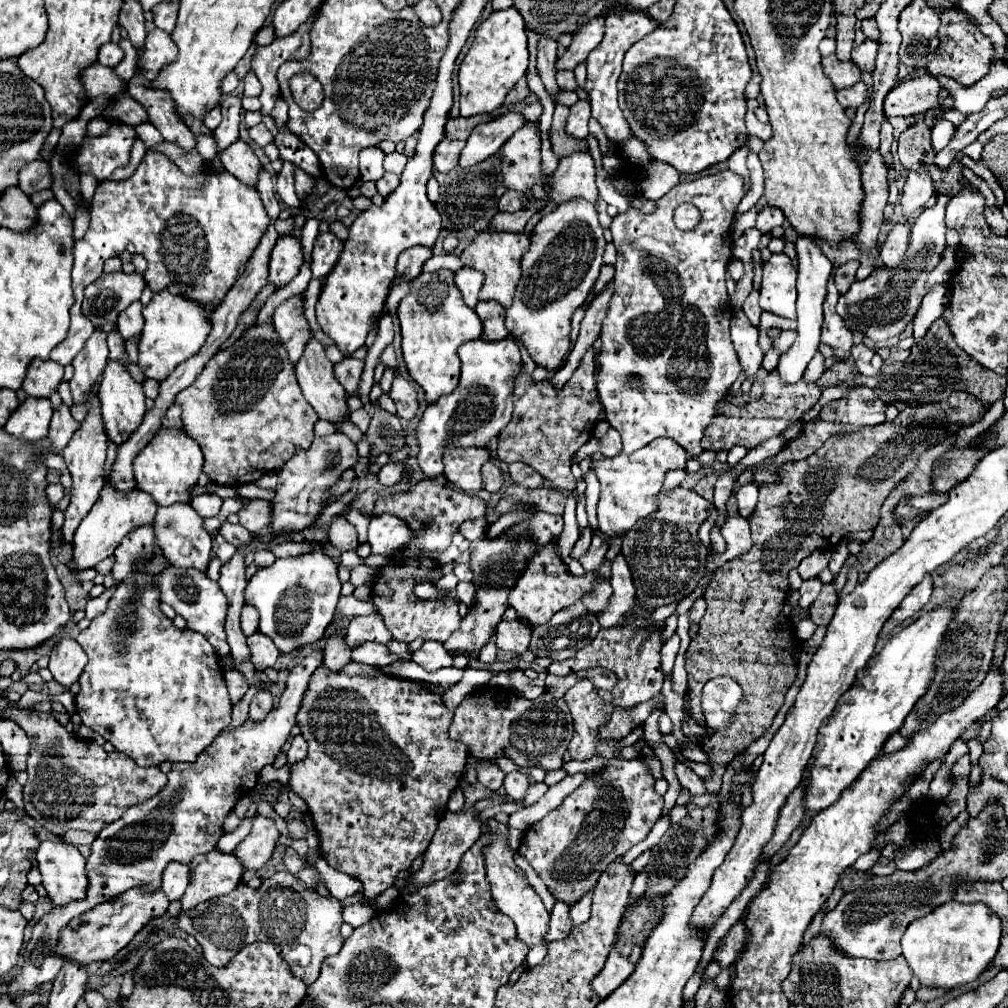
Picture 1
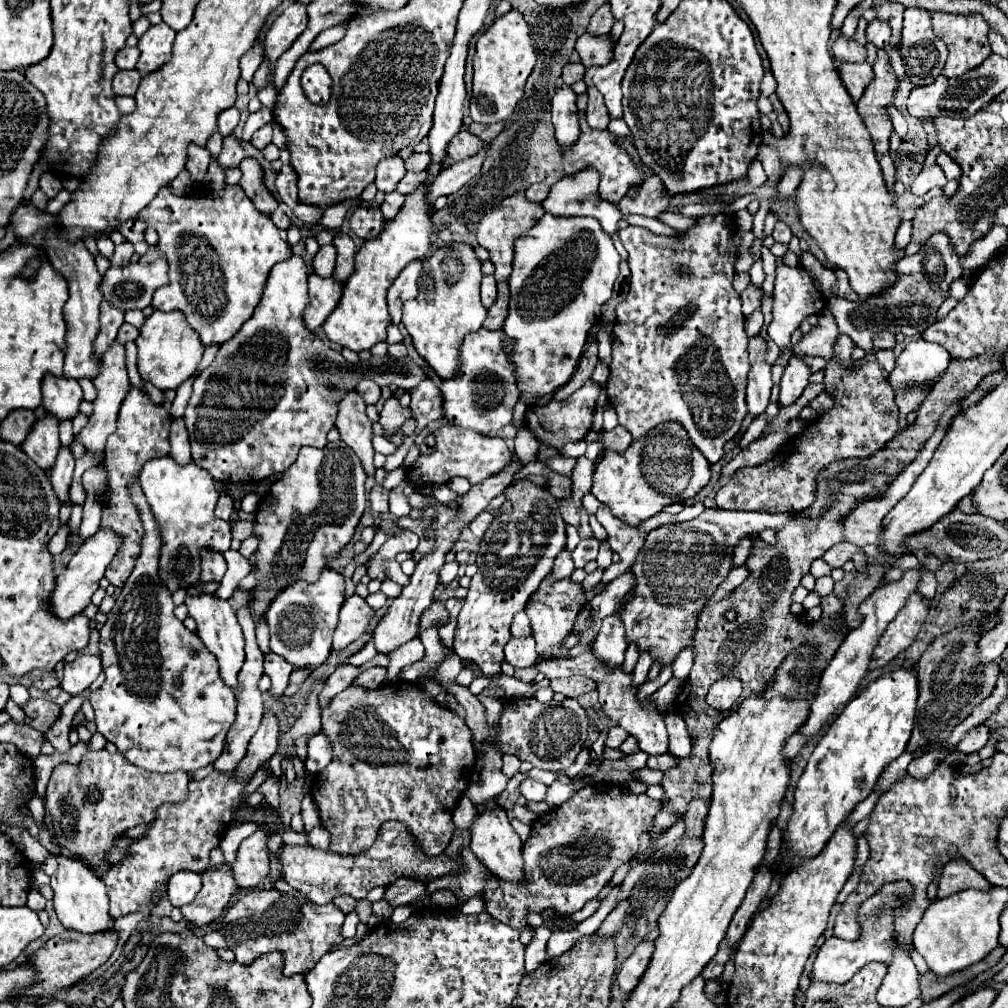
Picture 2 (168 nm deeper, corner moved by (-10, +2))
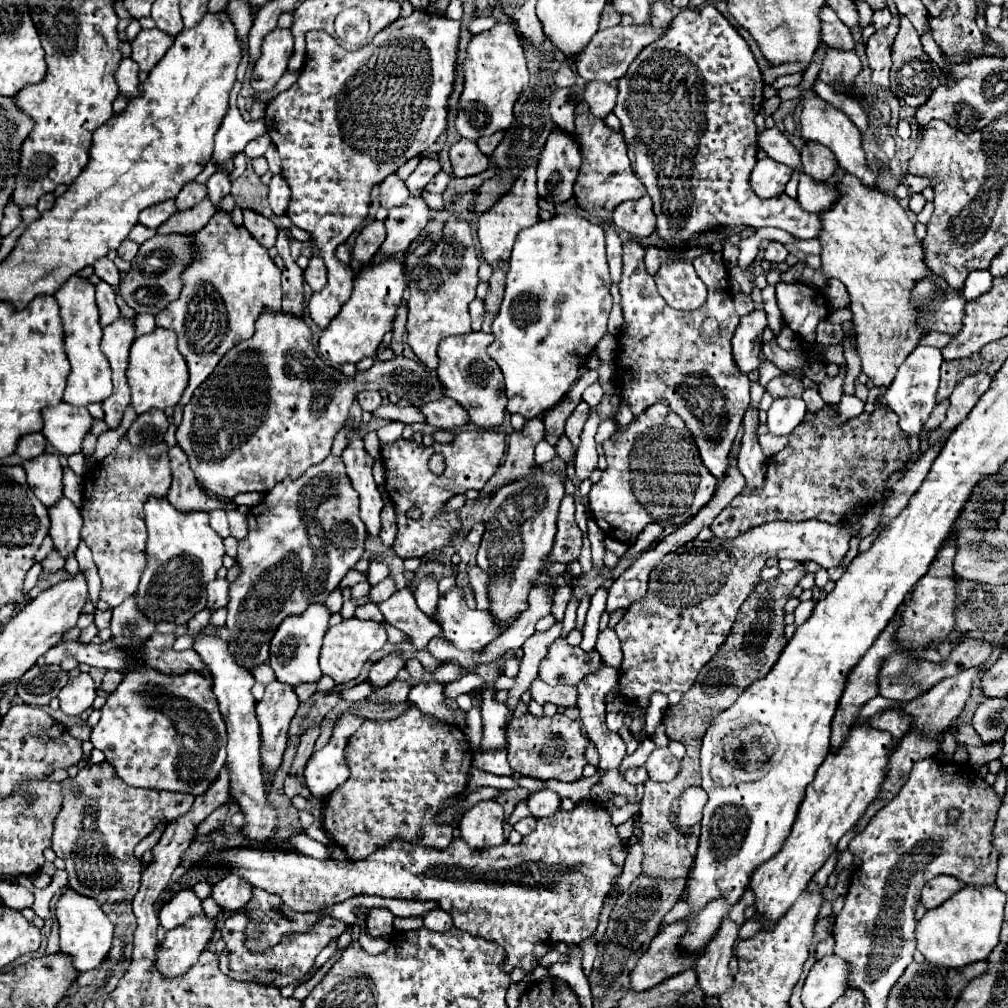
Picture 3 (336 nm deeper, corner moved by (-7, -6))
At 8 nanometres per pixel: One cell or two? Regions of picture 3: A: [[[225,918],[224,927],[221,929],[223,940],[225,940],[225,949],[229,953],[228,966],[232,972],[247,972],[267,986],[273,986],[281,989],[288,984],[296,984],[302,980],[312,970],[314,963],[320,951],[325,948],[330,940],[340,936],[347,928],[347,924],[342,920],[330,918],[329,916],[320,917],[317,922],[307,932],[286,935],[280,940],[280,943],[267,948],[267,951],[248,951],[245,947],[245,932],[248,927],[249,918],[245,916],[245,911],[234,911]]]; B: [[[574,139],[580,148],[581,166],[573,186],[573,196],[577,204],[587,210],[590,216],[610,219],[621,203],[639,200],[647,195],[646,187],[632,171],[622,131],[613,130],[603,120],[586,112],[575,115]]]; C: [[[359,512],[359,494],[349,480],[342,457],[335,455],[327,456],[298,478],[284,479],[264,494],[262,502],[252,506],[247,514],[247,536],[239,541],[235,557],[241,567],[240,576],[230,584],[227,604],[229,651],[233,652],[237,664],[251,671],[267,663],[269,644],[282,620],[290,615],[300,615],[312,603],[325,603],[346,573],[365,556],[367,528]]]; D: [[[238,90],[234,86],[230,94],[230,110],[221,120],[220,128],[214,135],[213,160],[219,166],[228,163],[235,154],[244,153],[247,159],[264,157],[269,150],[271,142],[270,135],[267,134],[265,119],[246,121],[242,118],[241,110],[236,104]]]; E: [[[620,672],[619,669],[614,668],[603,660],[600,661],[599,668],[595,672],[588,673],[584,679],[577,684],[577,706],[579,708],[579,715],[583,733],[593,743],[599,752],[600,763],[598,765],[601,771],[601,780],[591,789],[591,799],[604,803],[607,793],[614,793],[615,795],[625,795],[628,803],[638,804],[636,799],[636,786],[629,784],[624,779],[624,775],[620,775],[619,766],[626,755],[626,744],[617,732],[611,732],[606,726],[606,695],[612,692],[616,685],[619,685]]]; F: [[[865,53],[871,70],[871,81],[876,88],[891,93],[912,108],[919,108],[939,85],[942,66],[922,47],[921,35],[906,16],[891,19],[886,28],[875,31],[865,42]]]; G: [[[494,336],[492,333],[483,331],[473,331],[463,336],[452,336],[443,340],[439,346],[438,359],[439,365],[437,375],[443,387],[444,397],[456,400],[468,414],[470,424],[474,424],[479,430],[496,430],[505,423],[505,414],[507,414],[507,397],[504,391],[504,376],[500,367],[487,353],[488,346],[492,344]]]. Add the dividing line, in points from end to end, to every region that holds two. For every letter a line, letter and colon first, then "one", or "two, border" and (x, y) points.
A: one
B: one
C: one
D: two, border (266, 133), (264, 132), (252, 139), (243, 148), (243, 152)
E: one
F: two, border (899, 18), (898, 28), (890, 48), (889, 90)
G: one

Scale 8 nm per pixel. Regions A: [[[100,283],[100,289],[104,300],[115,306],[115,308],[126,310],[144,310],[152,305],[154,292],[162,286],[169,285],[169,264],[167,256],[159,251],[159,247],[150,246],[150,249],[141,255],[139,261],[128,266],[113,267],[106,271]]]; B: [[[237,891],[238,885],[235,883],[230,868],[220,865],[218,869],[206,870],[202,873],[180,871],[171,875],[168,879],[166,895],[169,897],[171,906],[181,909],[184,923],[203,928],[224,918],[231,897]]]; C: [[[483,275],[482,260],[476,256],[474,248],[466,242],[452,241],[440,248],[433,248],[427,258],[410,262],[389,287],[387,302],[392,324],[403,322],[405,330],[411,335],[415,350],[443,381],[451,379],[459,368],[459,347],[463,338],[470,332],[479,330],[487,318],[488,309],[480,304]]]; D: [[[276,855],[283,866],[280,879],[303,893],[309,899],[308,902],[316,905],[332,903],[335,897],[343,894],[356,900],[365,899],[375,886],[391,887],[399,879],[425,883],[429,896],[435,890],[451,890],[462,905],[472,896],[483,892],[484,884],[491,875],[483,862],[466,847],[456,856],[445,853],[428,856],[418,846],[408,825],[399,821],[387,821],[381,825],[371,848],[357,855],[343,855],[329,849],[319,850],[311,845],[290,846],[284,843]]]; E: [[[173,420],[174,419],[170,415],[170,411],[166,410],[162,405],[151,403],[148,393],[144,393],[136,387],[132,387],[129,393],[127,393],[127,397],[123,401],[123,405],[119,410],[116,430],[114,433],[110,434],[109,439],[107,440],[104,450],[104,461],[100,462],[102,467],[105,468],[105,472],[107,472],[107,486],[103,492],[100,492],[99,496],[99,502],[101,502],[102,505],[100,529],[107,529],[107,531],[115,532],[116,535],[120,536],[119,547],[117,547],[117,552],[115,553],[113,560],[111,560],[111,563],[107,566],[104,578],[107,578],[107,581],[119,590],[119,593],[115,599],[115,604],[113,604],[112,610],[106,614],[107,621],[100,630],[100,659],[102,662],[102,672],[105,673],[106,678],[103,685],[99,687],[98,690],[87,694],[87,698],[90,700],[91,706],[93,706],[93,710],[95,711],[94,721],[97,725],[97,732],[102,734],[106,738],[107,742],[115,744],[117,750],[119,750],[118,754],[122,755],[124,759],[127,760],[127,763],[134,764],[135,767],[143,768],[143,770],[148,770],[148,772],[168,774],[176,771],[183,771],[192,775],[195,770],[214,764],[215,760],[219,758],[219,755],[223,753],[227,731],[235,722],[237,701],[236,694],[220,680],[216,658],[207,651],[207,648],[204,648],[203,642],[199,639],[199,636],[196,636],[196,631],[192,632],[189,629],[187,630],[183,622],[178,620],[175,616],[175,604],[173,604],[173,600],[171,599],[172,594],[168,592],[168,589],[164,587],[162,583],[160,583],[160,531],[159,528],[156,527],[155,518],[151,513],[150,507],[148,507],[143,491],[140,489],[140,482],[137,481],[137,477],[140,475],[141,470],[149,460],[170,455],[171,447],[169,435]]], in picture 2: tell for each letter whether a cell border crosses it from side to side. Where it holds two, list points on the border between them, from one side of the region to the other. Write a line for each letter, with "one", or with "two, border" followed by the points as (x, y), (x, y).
A: one
B: two, border (201, 873), (201, 886), (191, 901), (180, 908)
C: two, border (424, 259), (419, 272), (416, 295), (402, 306), (402, 321)
D: two, border (461, 853), (466, 865), (462, 872), (455, 875), (447, 875), (426, 885)
E: two, border (136, 481), (129, 487), (129, 494), (138, 510), (144, 533), (134, 568), (118, 589)

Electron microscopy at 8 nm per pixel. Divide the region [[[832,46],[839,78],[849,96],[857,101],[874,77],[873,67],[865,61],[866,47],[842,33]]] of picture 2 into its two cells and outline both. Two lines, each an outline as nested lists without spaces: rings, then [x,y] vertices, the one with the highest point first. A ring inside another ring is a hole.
[[[841,33],[832,46],[832,53],[836,63],[861,63],[866,60],[866,47],[857,43],[853,37],[846,37]]]
[[[866,61],[861,63],[839,62],[836,66],[839,78],[849,96],[853,98],[853,101],[859,100],[874,77],[873,67]]]

